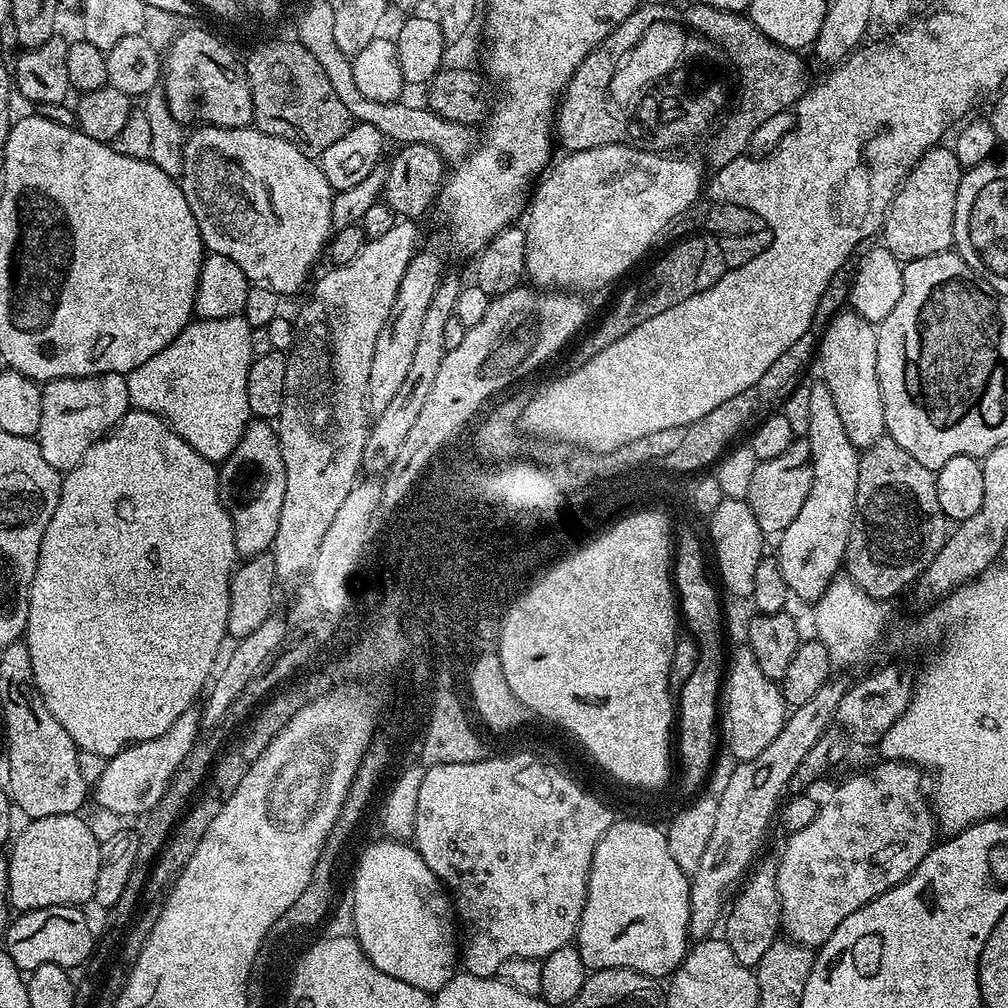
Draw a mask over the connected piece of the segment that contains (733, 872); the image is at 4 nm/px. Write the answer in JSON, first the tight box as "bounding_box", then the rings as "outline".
{"bounding_box":[688,678,846,941],"outline":[[[829,678],[810,702],[802,702],[802,706],[791,709],[782,730],[778,730],[778,738],[774,738],[758,758],[739,761],[729,774],[724,789],[718,792],[714,831],[710,834],[710,842],[702,854],[698,870],[690,876],[688,935],[693,941],[711,937],[715,928],[717,931],[726,912],[728,891],[741,883],[757,859],[756,851],[768,832],[768,822],[771,818],[773,821],[782,797],[789,791],[794,770],[798,770],[802,758],[810,754],[810,746],[824,737],[824,731],[833,723],[836,707],[838,702],[842,702],[846,687],[845,681],[836,679]]]}

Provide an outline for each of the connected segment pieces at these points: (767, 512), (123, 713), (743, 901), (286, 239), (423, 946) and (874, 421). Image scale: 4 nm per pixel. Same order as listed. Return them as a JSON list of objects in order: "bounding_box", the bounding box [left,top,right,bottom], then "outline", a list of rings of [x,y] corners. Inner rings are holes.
[{"bounding_box":[747,438,814,534],"outline":[[[797,438],[792,441],[790,450],[778,454],[778,458],[761,460],[756,465],[750,481],[747,497],[750,510],[754,510],[754,519],[765,534],[779,534],[794,522],[794,517],[802,511],[806,503],[806,494],[810,494],[810,482],[814,482],[814,466],[807,439]]]},{"bounding_box":[22,410,238,758],"outline":[[[129,410],[109,435],[90,446],[86,454],[82,454],[82,462],[78,462],[78,466],[63,473],[58,506],[54,506],[54,514],[46,526],[46,534],[42,534],[42,546],[38,550],[38,566],[34,570],[34,582],[28,595],[28,627],[24,629],[22,640],[30,650],[30,666],[40,697],[46,702],[50,714],[58,718],[62,730],[70,734],[79,751],[109,758],[116,756],[128,745],[165,734],[183,711],[197,703],[217,667],[216,655],[228,636],[230,582],[238,563],[234,530],[230,514],[220,500],[217,473],[218,468],[213,461],[202,458],[198,450],[190,447],[159,416],[137,410]],[[139,512],[140,524],[132,517]],[[139,536],[140,552],[128,552],[132,548],[132,540]]]},{"bounding_box":[722,858,782,969],"outline":[[[772,858],[762,860],[747,873],[746,879],[739,887],[738,893],[740,892],[740,894],[736,901],[734,901],[735,898],[731,901],[722,920],[722,939],[730,946],[734,958],[738,958],[738,962],[742,962],[742,966],[751,969],[755,969],[762,954],[766,954],[766,950],[770,950],[770,946],[782,932],[778,882],[776,881],[776,860]]]},{"bounding_box":[178,126,334,298],"outline":[[[196,126],[187,133],[184,142],[184,169],[178,183],[186,194],[186,202],[190,202],[190,210],[209,253],[225,255],[242,268],[251,285],[266,286],[284,298],[309,283],[308,275],[333,233],[331,202],[334,193],[326,182],[326,174],[322,174],[313,157],[302,154],[298,146],[261,132],[255,126]]]},{"bounding_box":[352,838,458,994],"outline":[[[384,838],[381,844],[372,844],[361,854],[360,865],[356,868],[356,877],[352,880],[352,928],[354,938],[360,943],[360,948],[366,954],[366,958],[370,958],[370,962],[374,962],[374,966],[378,966],[382,974],[390,974],[390,978],[398,978],[398,982],[410,982],[410,986],[418,986],[418,990],[435,994],[440,992],[442,986],[446,986],[446,982],[450,982],[450,978],[458,971],[458,920],[454,915],[454,905],[440,879],[432,873],[430,866],[426,866],[426,862],[411,843]]]},{"bounding_box":[818,310,886,450],"outline":[[[841,310],[836,313],[832,320],[828,321],[823,329],[824,337],[820,336],[818,340],[818,362],[820,360],[820,372],[822,382],[830,390],[830,395],[834,398],[834,406],[838,409],[838,414],[842,417],[842,427],[846,429],[846,434],[850,438],[850,442],[856,448],[861,450],[874,446],[874,442],[878,442],[886,435],[884,426],[884,407],[882,406],[882,390],[878,386],[878,338],[876,337],[878,328],[866,318],[862,318],[858,313],[851,310]]]}]

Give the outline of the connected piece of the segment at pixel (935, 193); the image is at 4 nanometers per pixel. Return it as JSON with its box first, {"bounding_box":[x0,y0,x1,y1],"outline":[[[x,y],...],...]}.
{"bounding_box":[882,146,962,262],"outline":[[[937,146],[916,163],[908,171],[908,176],[900,189],[896,191],[896,196],[892,199],[892,204],[888,208],[888,214],[884,217],[884,227],[882,229],[883,247],[890,250],[901,262],[926,258],[930,254],[949,251],[954,244],[954,206],[958,198],[958,186],[962,169],[958,158],[953,154],[951,147]]]}

